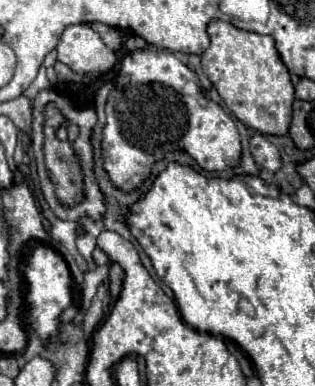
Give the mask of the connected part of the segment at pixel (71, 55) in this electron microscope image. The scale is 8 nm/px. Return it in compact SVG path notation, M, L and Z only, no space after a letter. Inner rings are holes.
M88 24L68 26L62 32L56 50L58 60L70 66L76 74L102 76L118 62L116 52L110 50Z

